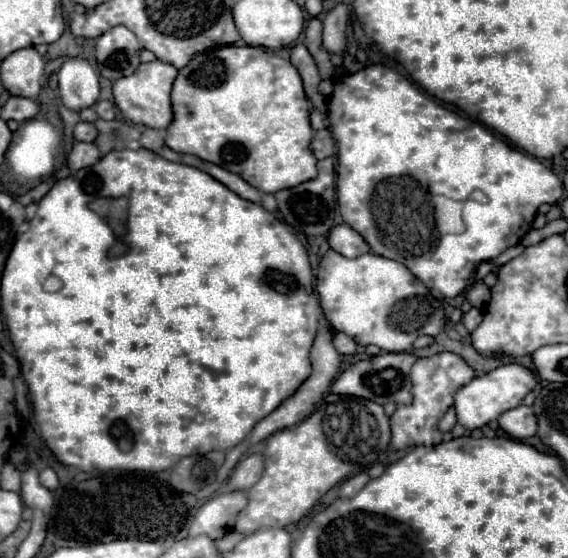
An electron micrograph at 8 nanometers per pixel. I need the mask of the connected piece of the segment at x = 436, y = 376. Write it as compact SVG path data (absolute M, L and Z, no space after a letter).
M437 353L427 359L419 359L411 369L413 379L413 405L397 407L391 417L391 445L393 449L405 449L409 445L437 445L443 433L437 429L439 419L453 405L453 397L459 387L473 379L473 369L455 353Z

